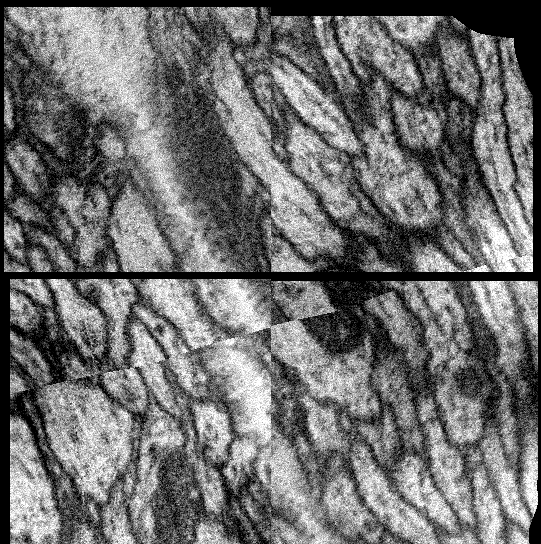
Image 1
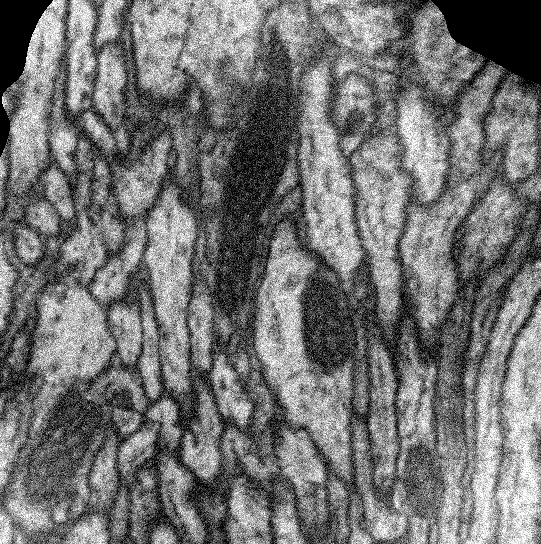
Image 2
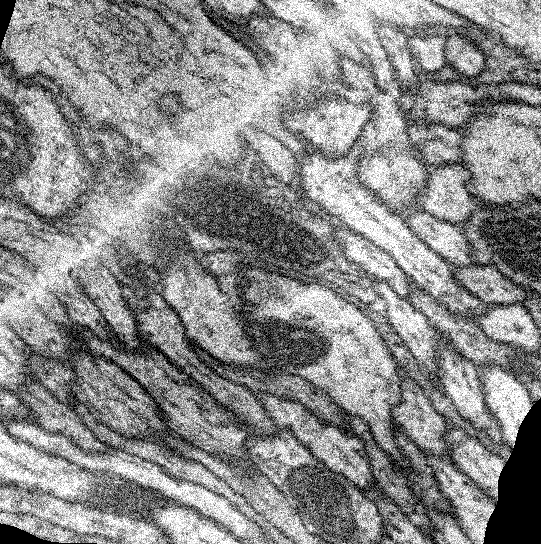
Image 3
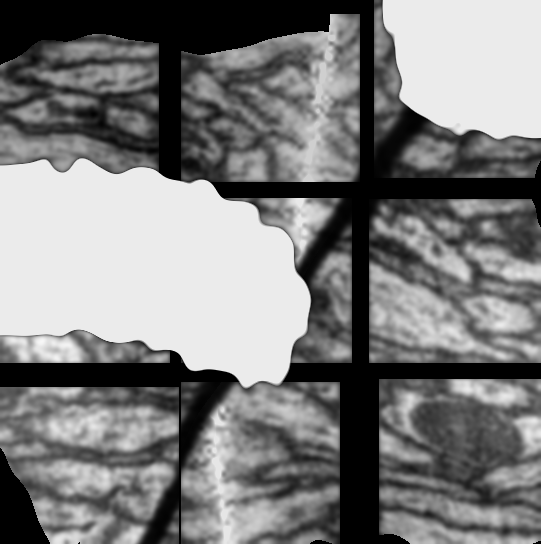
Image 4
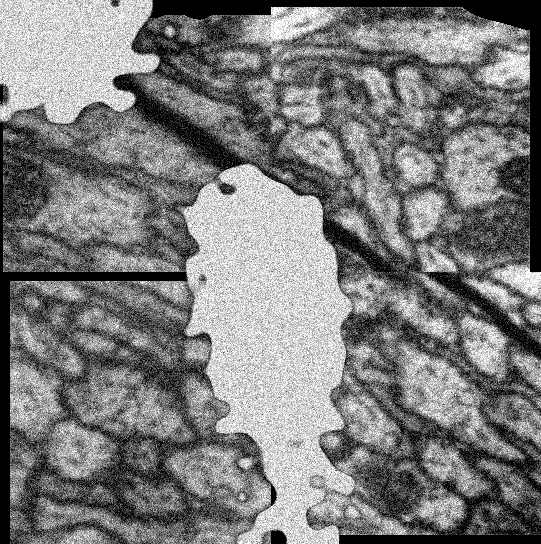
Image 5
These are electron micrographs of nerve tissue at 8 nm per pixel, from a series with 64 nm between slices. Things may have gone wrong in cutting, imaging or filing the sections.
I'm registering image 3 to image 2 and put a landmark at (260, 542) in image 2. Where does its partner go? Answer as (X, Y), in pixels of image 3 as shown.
(468, 465)

